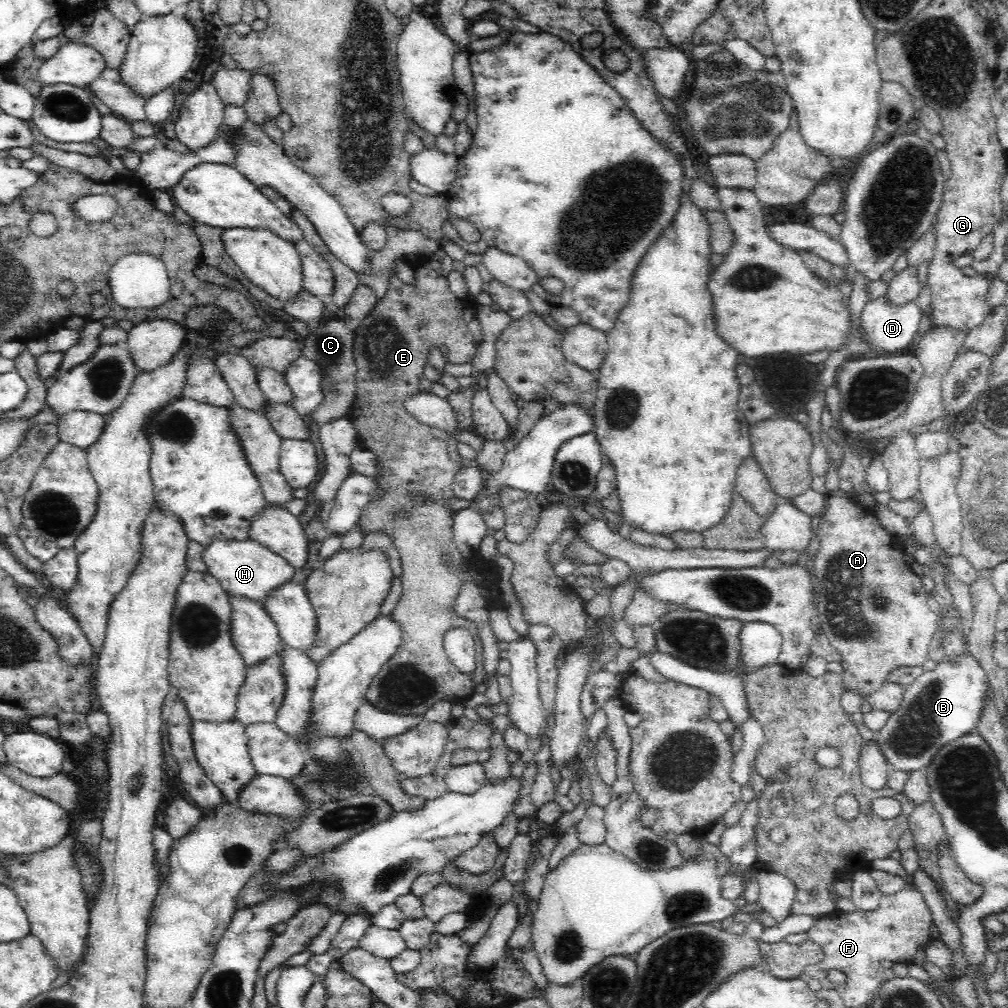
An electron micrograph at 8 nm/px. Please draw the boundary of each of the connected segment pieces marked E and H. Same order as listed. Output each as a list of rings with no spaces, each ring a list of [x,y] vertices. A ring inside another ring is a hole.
[[[417,254],[416,256],[402,256],[400,259],[397,259],[395,263],[392,264],[392,272],[390,272],[390,278],[388,278],[388,290],[386,290],[386,294],[384,294],[382,298],[379,298],[374,303],[374,308],[372,308],[372,310],[370,310],[370,312],[368,312],[368,314],[366,314],[366,316],[360,320],[358,328],[354,330],[352,350],[353,357],[355,358],[355,364],[357,365],[355,376],[357,390],[354,403],[352,403],[350,412],[347,414],[347,419],[357,434],[358,448],[367,450],[367,452],[373,456],[373,464],[375,464],[375,476],[372,478],[373,486],[375,486],[375,492],[381,490],[375,499],[370,499],[366,503],[366,506],[363,506],[363,512],[357,524],[358,531],[360,531],[360,535],[362,535],[362,537],[368,537],[372,534],[386,535],[386,537],[390,539],[393,548],[397,550],[402,567],[402,580],[400,580],[402,594],[400,594],[400,600],[398,600],[398,604],[396,604],[394,611],[389,615],[393,624],[399,628],[400,642],[396,647],[395,653],[381,666],[378,674],[376,674],[376,676],[374,676],[372,679],[372,682],[366,691],[365,699],[372,701],[372,703],[376,704],[376,706],[380,708],[388,709],[392,712],[398,712],[400,714],[423,713],[426,712],[426,710],[430,708],[430,705],[434,704],[434,702],[437,700],[446,700],[450,701],[451,703],[456,703],[458,701],[465,701],[470,695],[474,693],[474,687],[476,684],[482,683],[482,672],[480,672],[478,664],[475,664],[474,672],[462,673],[462,671],[460,671],[460,669],[458,669],[454,663],[450,662],[443,645],[443,636],[450,627],[467,628],[473,636],[476,652],[481,654],[482,643],[478,635],[478,629],[477,626],[473,623],[470,623],[469,620],[453,616],[453,614],[449,612],[449,608],[451,607],[452,601],[459,593],[460,588],[462,588],[462,584],[466,584],[466,582],[471,582],[471,584],[475,584],[477,588],[479,588],[480,596],[485,600],[488,608],[496,606],[502,595],[501,589],[499,587],[499,577],[495,571],[495,562],[490,561],[490,559],[486,559],[484,555],[466,555],[460,551],[458,547],[456,547],[456,543],[454,542],[453,518],[456,514],[456,509],[452,509],[452,507],[450,507],[450,502],[452,502],[454,498],[457,498],[457,496],[454,494],[454,491],[451,488],[451,484],[456,474],[458,474],[458,471],[462,468],[462,465],[460,465],[458,462],[454,462],[453,459],[450,459],[450,456],[448,455],[448,443],[446,443],[444,440],[436,438],[436,436],[432,436],[430,427],[426,426],[424,423],[421,423],[416,417],[414,417],[414,415],[412,415],[412,413],[410,413],[410,411],[408,411],[408,409],[406,409],[407,401],[410,401],[412,398],[423,394],[422,388],[420,388],[420,382],[422,382],[424,368],[426,368],[428,356],[430,356],[430,352],[432,352],[432,350],[439,351],[442,350],[442,348],[446,348],[446,356],[444,356],[443,359],[446,362],[451,362],[452,364],[470,362],[472,358],[474,358],[474,355],[477,351],[477,348],[474,347],[474,339],[472,338],[472,334],[470,333],[470,330],[468,330],[468,324],[472,322],[473,318],[476,319],[477,316],[474,306],[470,303],[469,300],[456,298],[456,296],[454,296],[454,294],[452,294],[450,291],[448,280],[438,275],[438,272],[436,272],[436,270],[434,270],[434,268],[428,264],[428,260],[429,258],[426,258],[424,254]],[[398,260],[407,260],[407,262],[409,262],[409,264],[415,268],[414,272],[412,272],[412,279],[414,279],[412,284],[407,284],[407,282],[403,282],[403,280],[399,278],[399,272],[397,272],[397,267],[399,264],[396,264]]]
[[[227,538],[212,539],[203,545],[201,557],[206,563],[207,572],[219,581],[221,587],[232,595],[244,595],[250,599],[263,602],[265,594],[293,578],[295,568],[288,559],[268,549],[255,540],[227,540]]]

